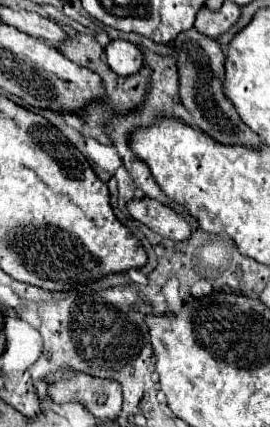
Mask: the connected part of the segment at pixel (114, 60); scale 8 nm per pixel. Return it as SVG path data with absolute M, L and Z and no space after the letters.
M116 39L110 41L110 45L104 49L106 53L106 61L110 65L110 69L118 75L134 75L144 67L144 55L142 51L124 39Z

